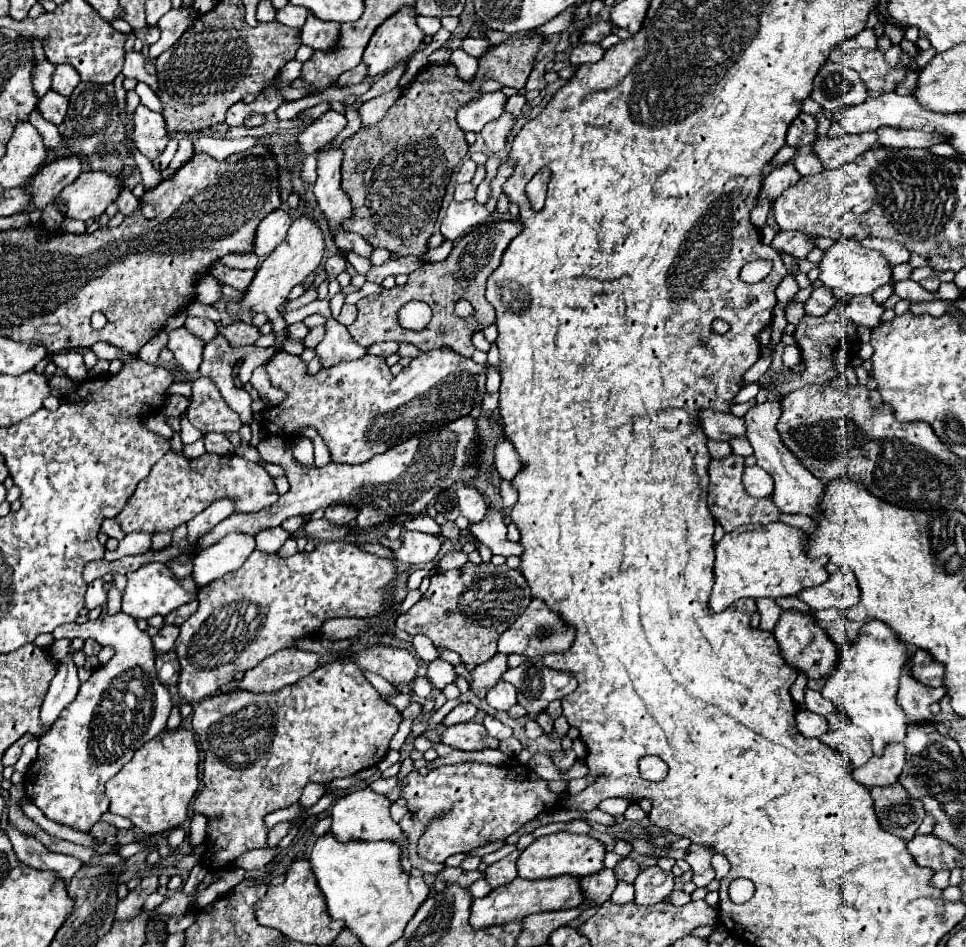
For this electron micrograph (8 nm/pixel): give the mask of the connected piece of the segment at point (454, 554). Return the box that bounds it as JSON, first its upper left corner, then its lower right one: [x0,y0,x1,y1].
[437,550,469,572]

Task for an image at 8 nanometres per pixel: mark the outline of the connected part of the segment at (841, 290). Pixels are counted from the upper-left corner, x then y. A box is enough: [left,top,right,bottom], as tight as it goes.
[819,238,891,300]

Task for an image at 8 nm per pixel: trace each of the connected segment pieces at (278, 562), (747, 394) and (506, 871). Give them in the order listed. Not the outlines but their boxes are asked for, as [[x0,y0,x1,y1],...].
[[175,540,397,702],[733,384,759,404],[485,850,521,888]]

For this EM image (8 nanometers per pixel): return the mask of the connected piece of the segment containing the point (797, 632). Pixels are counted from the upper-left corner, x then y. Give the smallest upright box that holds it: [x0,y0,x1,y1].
[773,610,839,680]

